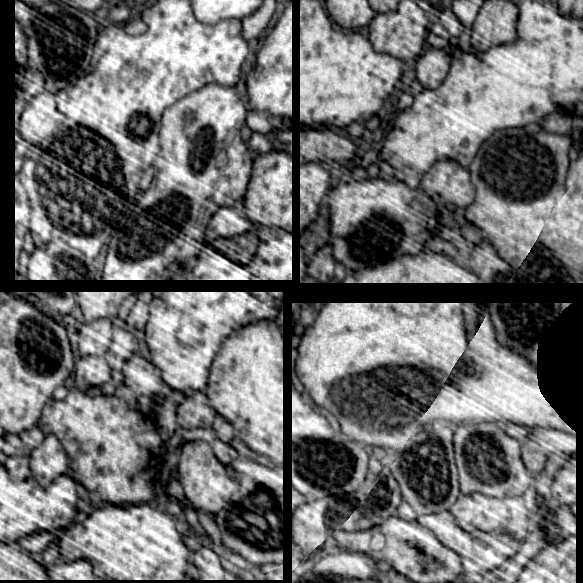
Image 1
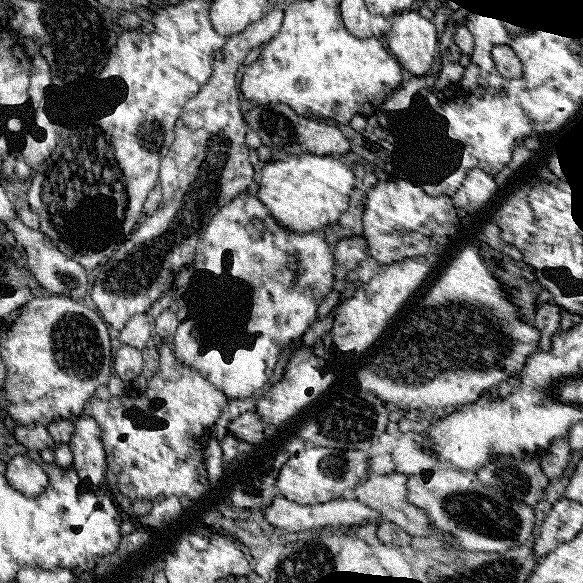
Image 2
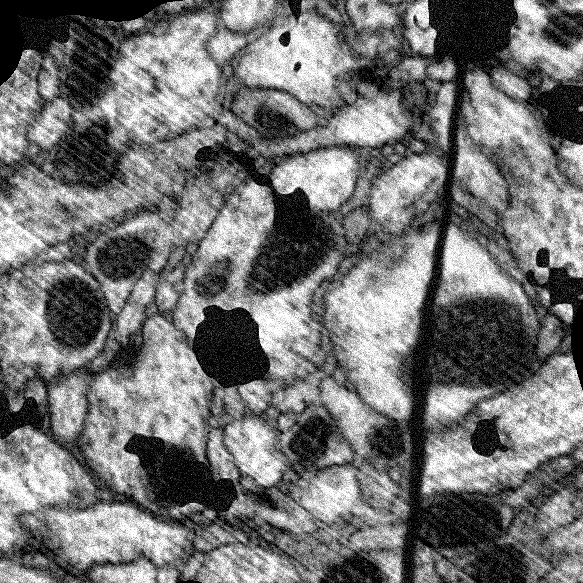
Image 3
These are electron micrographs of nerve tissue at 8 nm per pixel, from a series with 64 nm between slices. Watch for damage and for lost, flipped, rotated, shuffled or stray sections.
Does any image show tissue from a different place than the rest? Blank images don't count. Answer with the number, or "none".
none

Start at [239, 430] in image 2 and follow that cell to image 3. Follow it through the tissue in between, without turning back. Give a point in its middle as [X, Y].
[257, 392]

